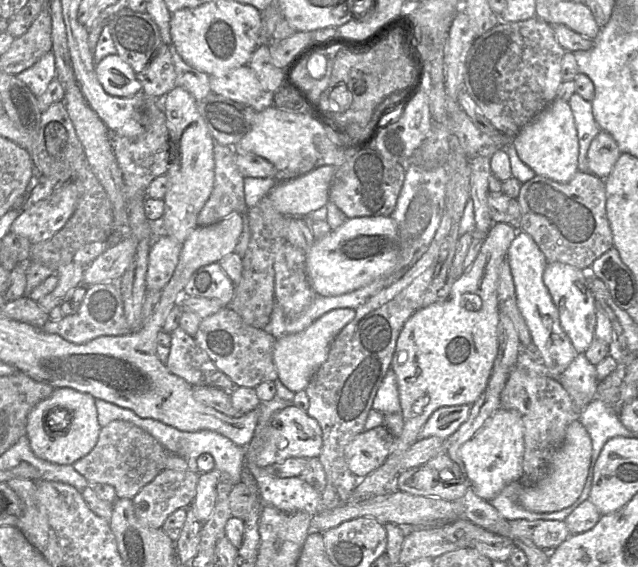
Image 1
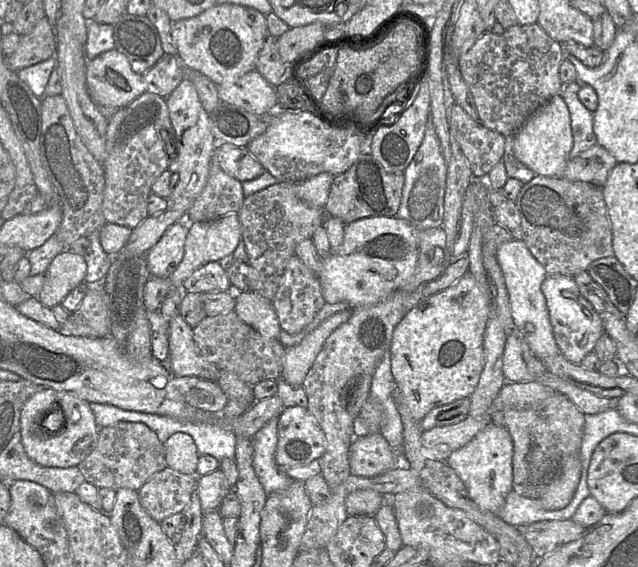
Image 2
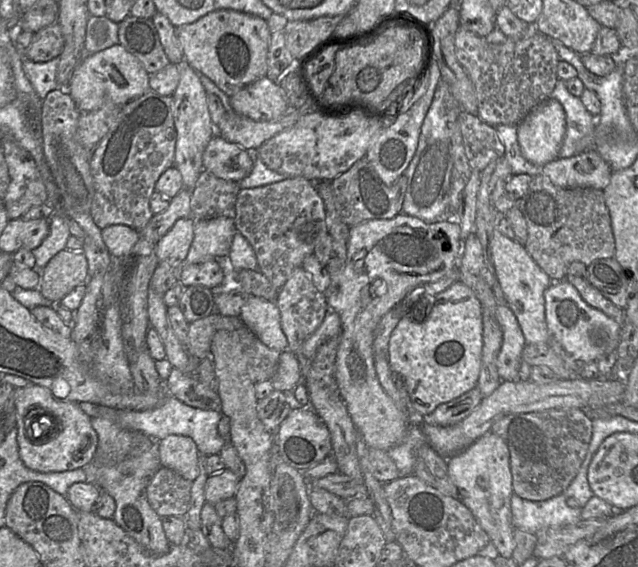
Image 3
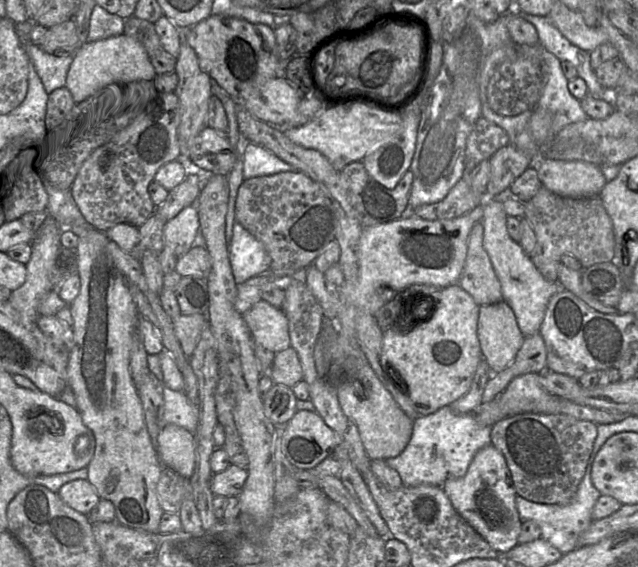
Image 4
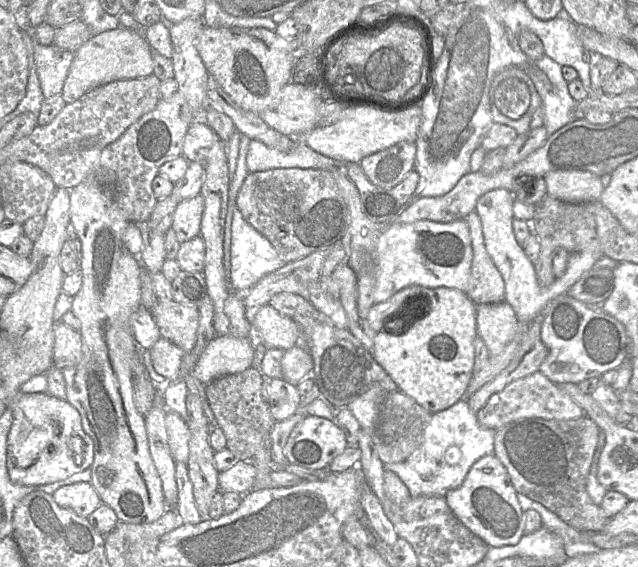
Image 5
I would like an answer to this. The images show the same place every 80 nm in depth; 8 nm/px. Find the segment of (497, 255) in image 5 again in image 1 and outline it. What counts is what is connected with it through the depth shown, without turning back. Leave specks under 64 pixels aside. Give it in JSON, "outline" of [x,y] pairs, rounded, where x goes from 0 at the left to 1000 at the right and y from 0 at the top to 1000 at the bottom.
{"outline":[[[817,407],[801,427],[792,457],[803,485],[810,541],[828,577],[832,603],[843,616],[850,640],[862,654],[859,665],[873,667],[889,651],[904,623],[878,573],[873,543],[851,499],[850,485],[857,466],[854,451],[834,418]]]}

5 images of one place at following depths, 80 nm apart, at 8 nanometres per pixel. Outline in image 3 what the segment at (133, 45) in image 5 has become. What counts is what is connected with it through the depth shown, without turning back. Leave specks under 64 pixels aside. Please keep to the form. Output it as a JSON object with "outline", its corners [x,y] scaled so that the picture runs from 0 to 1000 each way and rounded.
{"outline":[[[183,76],[147,95],[135,95],[116,122],[103,160],[124,196],[144,196],[163,183],[194,187],[235,159],[232,148],[234,131],[223,113]]]}

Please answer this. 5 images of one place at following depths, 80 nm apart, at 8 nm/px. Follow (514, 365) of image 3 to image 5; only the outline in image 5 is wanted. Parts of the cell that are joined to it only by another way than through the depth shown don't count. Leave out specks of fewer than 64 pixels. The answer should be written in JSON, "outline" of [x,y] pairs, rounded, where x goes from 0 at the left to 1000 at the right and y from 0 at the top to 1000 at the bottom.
{"outline":[[[793,533],[748,538],[748,591],[759,601],[766,630],[784,624],[813,586],[806,545]]]}

